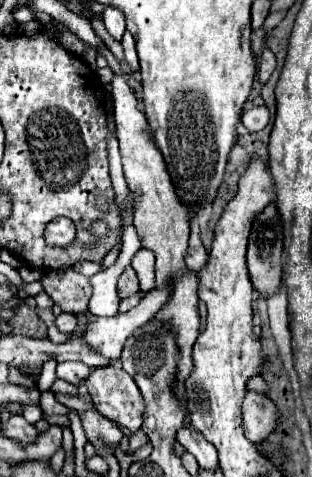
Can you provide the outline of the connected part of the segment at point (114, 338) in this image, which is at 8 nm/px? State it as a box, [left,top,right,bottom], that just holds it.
[83,288,167,360]

